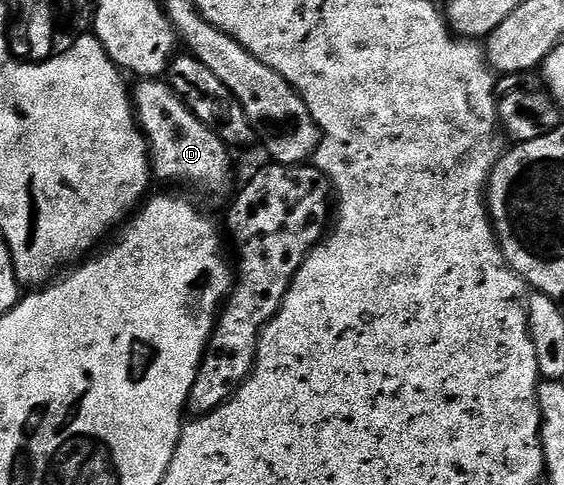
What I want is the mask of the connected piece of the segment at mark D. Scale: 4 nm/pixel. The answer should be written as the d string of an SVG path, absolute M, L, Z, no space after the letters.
M144 78L137 84L140 85L134 88L136 119L148 140L155 179L193 184L204 192L226 191L232 184L233 153L229 145L210 126L198 122L196 115L184 105L184 99L163 79Z

